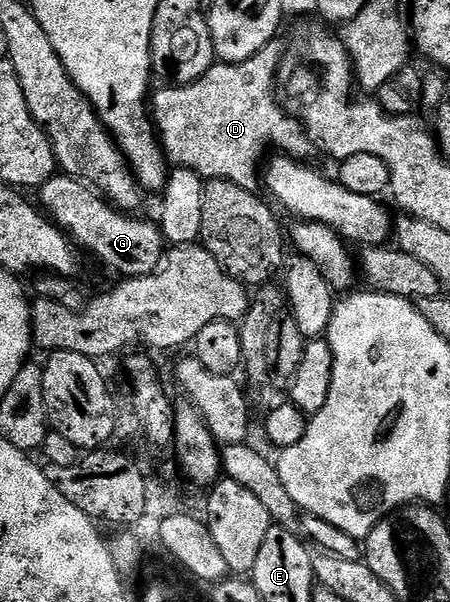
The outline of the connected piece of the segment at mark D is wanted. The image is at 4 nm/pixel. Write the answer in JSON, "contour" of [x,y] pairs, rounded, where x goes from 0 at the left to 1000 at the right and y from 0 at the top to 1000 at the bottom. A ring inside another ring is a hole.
{"contour":[[[616,66],[598,68],[569,91],[560,91],[560,98],[542,98],[542,105],[478,105],[458,123],[429,135],[424,141],[360,145],[369,148],[356,150],[353,154],[349,150],[340,156],[338,199],[358,243],[389,276],[422,281],[451,297],[513,301],[556,311],[562,309],[573,266],[589,257],[598,241],[611,241],[620,256],[680,264],[689,244],[693,246],[689,223],[682,221],[678,208],[660,193],[647,191],[638,176],[622,166],[618,106],[624,105],[627,95],[618,90],[618,73]]]}

